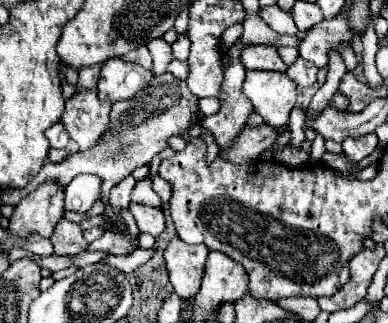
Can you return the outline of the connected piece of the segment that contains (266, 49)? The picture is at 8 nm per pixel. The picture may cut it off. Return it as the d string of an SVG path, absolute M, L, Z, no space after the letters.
M248 46L240 54L240 62L246 70L278 70L286 72L286 64L278 56L274 46Z

